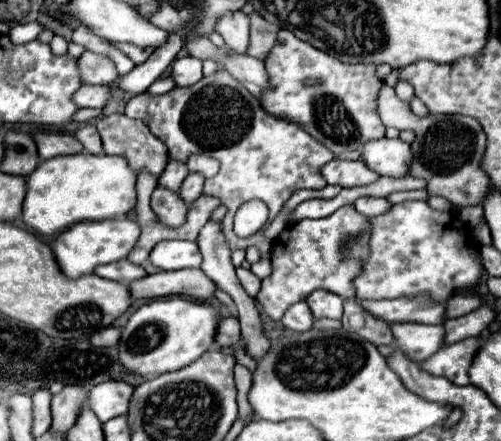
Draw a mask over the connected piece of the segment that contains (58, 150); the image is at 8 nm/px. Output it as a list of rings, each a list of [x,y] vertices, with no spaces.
[[[36,132],[34,140],[36,140],[36,146],[38,146],[38,152],[40,152],[42,160],[50,160],[50,158],[62,156],[62,154],[80,154],[80,152],[84,152],[84,146],[72,134]]]

